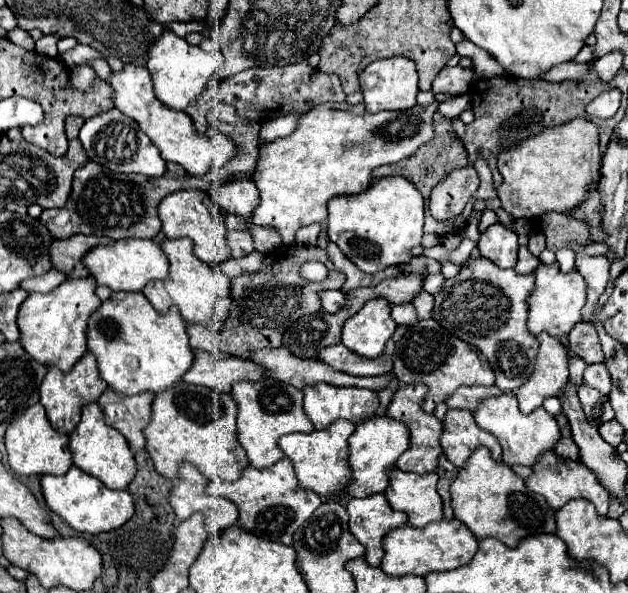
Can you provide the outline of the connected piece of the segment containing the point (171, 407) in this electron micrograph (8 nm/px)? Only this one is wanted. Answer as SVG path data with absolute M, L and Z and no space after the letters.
M177 382L173 388L159 392L151 406L151 420L145 426L145 450L149 452L155 470L165 478L175 480L179 462L191 462L209 480L237 480L249 460L237 442L235 408L237 404L229 394L205 386Z

